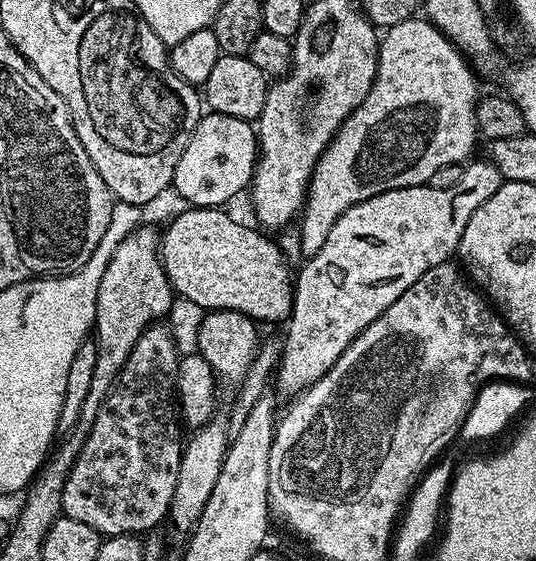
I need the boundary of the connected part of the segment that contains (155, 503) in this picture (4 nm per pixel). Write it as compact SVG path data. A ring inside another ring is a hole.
M155 323L151 325L150 328L142 332L140 339L136 339L136 347L132 347L132 351L128 355L124 367L118 372L118 378L114 381L114 388L111 389L110 394L104 399L104 403L92 423L89 435L83 440L82 450L78 452L76 463L64 483L62 513L65 514L65 516L71 517L72 519L80 519L80 523L88 523L88 527L92 527L96 532L106 537L119 537L125 533L146 535L149 529L154 529L161 521L165 522L167 520L170 512L170 504L172 503L172 495L176 491L178 472L180 471L180 459L182 458L184 448L184 433L182 437L183 426L180 424L180 413L176 408L175 398L173 397L174 401L170 398L170 392L173 394L176 389L179 360L180 354L174 347L174 337L165 324Z

